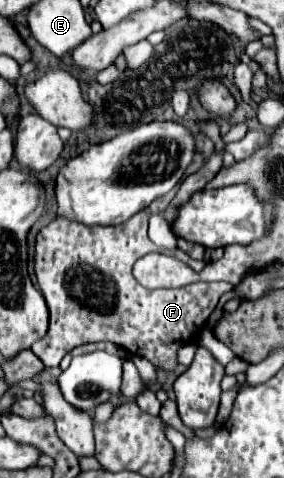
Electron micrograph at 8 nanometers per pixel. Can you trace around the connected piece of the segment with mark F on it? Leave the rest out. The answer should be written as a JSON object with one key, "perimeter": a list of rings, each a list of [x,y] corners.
{"perimeter":[[[145,210],[119,226],[85,226],[79,222],[55,218],[53,222],[49,222],[39,230],[35,238],[35,274],[39,280],[39,288],[47,300],[51,320],[49,320],[47,334],[39,342],[35,342],[31,350],[37,358],[41,358],[45,366],[57,368],[61,358],[67,352],[71,352],[75,346],[109,340],[125,348],[129,354],[139,354],[151,360],[157,368],[171,372],[177,366],[177,350],[185,346],[199,332],[199,328],[207,322],[209,314],[215,310],[219,298],[233,288],[227,282],[193,282],[193,284],[187,284],[185,288],[175,288],[175,290],[143,288],[133,278],[131,268],[135,260],[139,260],[139,256],[145,256],[147,252],[155,250],[155,252],[163,252],[173,258],[179,258],[195,272],[199,272],[205,266],[205,262],[193,260],[179,248],[177,250],[163,250],[159,246],[153,248],[153,242],[147,236],[147,220],[149,220],[149,214]]]}

